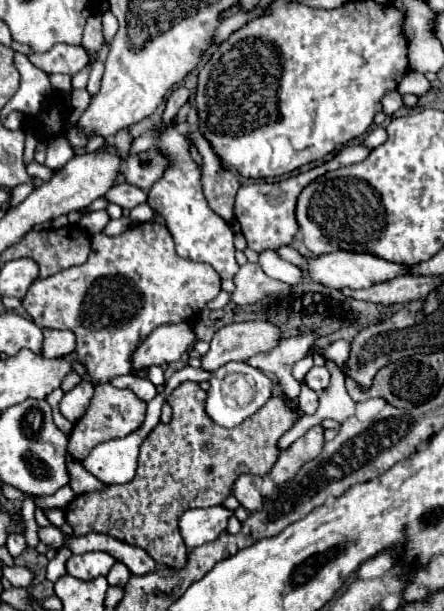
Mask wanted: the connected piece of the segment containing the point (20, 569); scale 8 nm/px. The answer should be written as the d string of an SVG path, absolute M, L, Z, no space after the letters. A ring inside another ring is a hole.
M3 566L3 576L15 588L29 588L35 580L35 572L31 572L27 566Z

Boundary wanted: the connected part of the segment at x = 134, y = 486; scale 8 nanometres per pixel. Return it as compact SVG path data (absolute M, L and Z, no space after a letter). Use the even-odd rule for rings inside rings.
M181 382L169 396L167 404L173 408L173 420L169 424L159 424L141 444L137 474L131 482L121 486L107 486L101 492L79 494L65 508L65 520L73 528L75 536L85 536L91 532L101 532L113 536L131 546L143 548L159 566L169 566L181 570L187 562L187 546L177 530L177 518L191 508L199 506L219 506L231 494L233 482L241 474L259 474L265 476L279 456L277 442L279 438L293 428L293 424L303 416L299 400L289 398L287 394L271 396L269 402L251 418L247 418L237 428L217 426L205 414L205 390L197 382Z

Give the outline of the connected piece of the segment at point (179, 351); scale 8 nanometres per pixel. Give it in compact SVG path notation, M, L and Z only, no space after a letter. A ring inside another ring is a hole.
M189 322L167 324L153 330L133 352L133 372L149 370L151 366L163 366L175 362L193 344L195 334Z

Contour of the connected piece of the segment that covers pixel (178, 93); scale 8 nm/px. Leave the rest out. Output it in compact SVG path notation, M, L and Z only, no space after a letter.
M177 88L173 90L173 94L169 96L167 100L167 108L163 112L163 120L165 122L171 122L175 118L175 114L179 112L179 108L189 100L189 90L187 88Z

